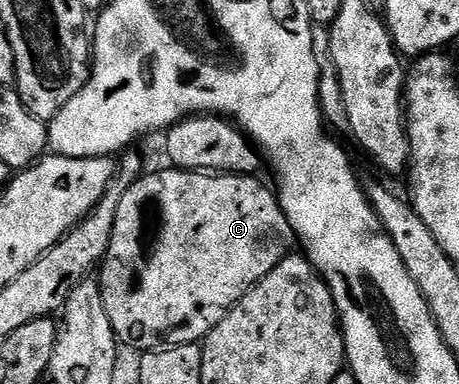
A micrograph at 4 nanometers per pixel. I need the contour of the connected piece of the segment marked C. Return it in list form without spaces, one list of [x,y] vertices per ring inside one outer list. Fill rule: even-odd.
[[[168,169],[161,170],[158,174],[146,173],[136,182],[132,182],[127,192],[123,192],[123,200],[119,200],[119,212],[115,212],[115,228],[111,236],[111,244],[99,267],[103,308],[107,308],[107,320],[111,320],[111,328],[117,334],[118,343],[125,345],[126,342],[127,345],[134,346],[137,352],[200,343],[221,323],[223,316],[227,316],[227,312],[231,312],[231,308],[235,308],[235,304],[239,304],[239,300],[243,300],[243,296],[247,296],[247,292],[251,292],[251,288],[255,288],[255,284],[259,284],[263,276],[267,276],[267,272],[271,272],[282,260],[289,257],[291,253],[289,245],[295,242],[289,217],[286,216],[280,202],[277,201],[276,193],[270,187],[268,190],[263,183],[256,182],[258,180],[256,177]]]

